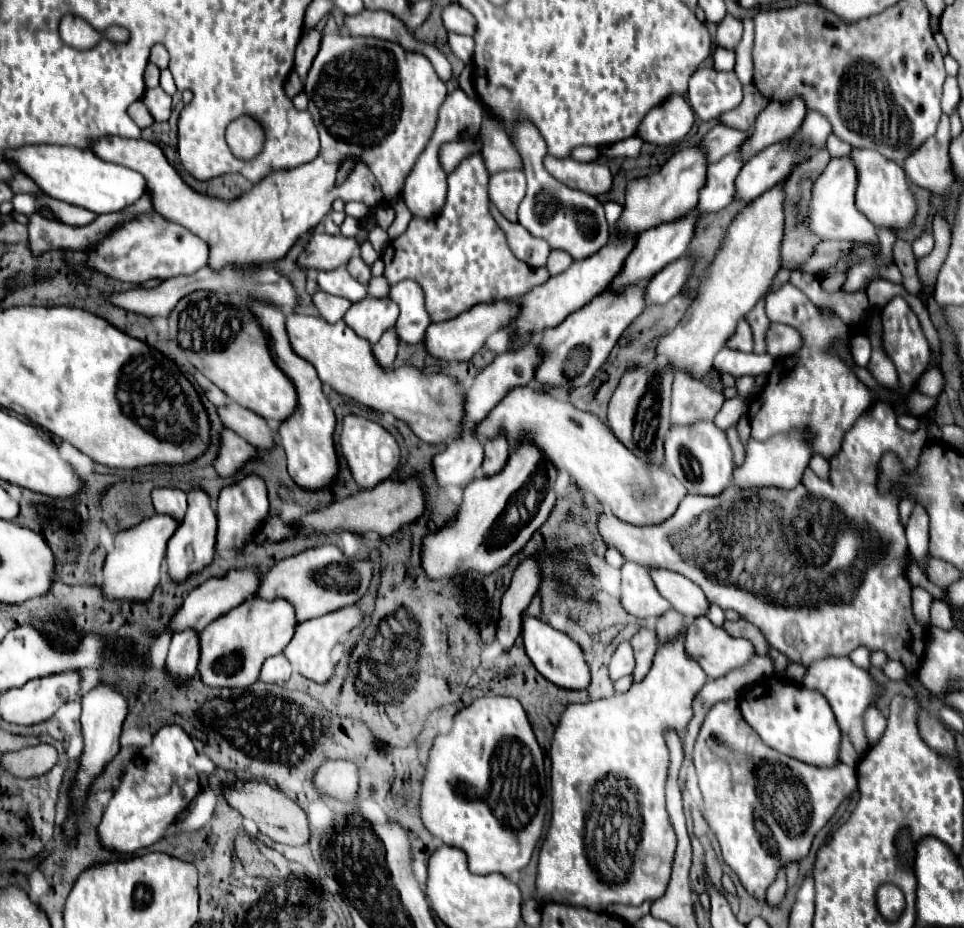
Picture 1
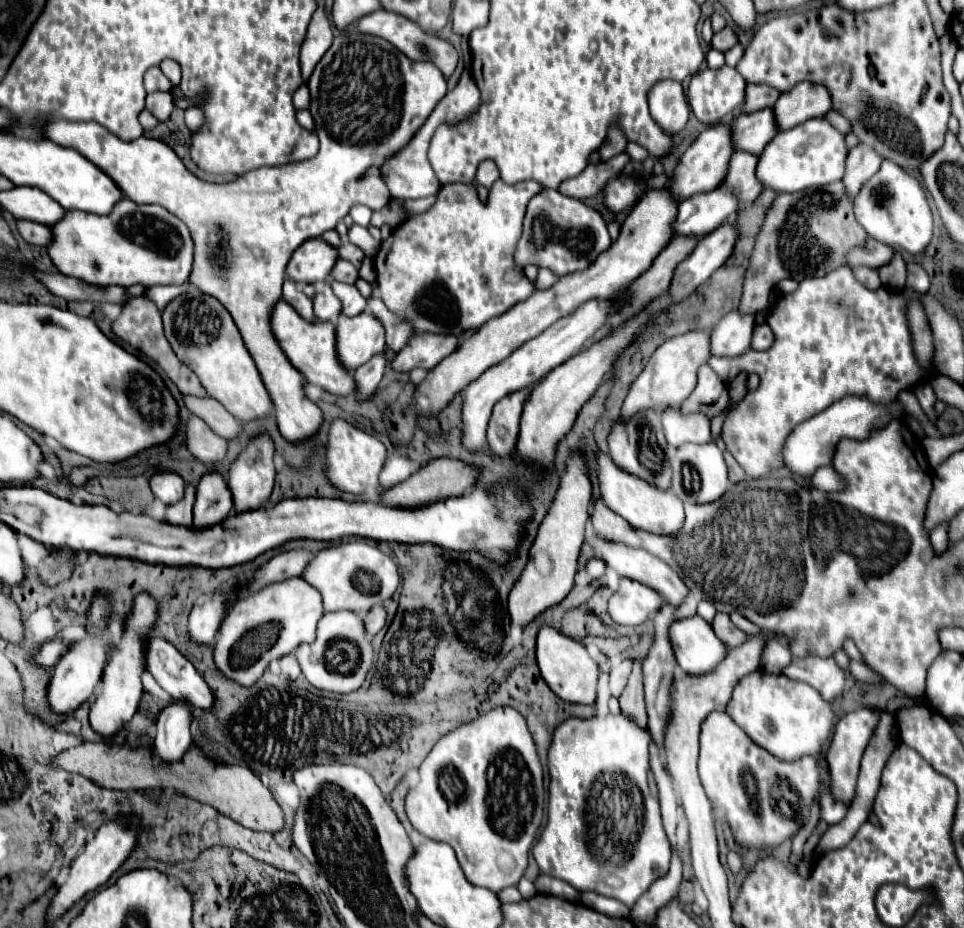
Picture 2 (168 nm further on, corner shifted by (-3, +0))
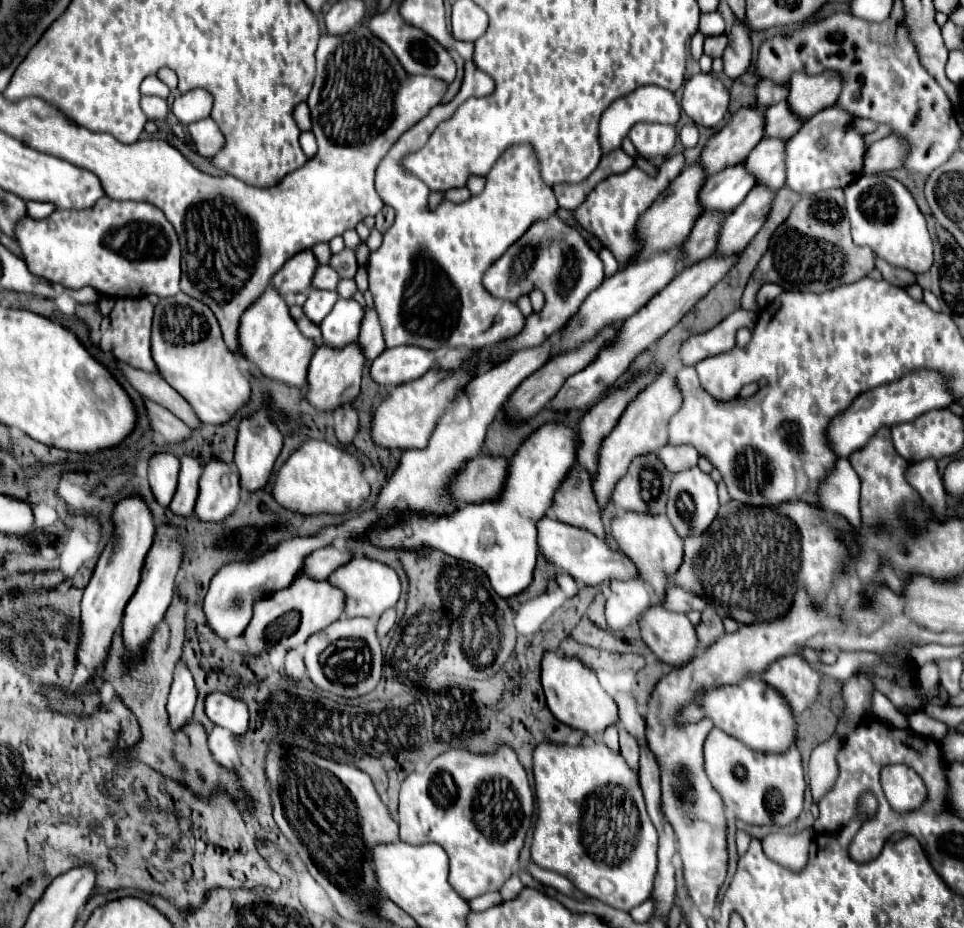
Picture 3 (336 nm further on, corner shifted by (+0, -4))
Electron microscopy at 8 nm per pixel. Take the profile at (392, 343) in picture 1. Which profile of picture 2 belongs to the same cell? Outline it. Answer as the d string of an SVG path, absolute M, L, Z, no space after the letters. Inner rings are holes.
M379 353L379 355L371 357L365 365L361 365L361 367L355 369L355 373L353 373L355 379L357 379L357 391L355 393L361 399L367 397L367 395L371 395L377 389L377 385L381 381L387 365L389 365L389 361L387 361L385 353Z

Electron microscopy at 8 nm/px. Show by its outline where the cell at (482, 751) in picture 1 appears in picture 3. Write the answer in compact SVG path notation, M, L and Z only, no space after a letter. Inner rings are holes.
M498 745L492 755L476 755L468 749L448 749L438 755L424 771L410 773L400 789L400 841L410 845L438 843L448 853L450 875L448 881L456 893L470 901L490 891L500 891L512 869L518 863L526 831L534 813L534 795L516 753L508 745Z

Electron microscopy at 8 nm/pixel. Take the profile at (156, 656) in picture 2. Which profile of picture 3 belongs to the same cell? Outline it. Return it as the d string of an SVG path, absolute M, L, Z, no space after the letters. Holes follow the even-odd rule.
M210 693L206 697L206 715L212 723L232 731L238 737L242 737L242 733L248 729L246 703L226 693Z

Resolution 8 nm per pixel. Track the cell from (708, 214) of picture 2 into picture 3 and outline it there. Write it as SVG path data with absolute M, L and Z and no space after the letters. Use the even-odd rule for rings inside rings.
M730 165L720 173L708 177L700 199L704 209L716 209L722 213L732 213L740 201L754 187L754 177L746 173L746 165Z

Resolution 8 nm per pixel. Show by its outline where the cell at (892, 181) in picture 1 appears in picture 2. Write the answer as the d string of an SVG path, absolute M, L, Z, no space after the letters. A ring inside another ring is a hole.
M887 159L881 163L881 169L863 185L861 193L855 197L853 211L857 221L873 239L887 243L897 251L903 249L917 255L931 241L933 219L923 187L905 169Z

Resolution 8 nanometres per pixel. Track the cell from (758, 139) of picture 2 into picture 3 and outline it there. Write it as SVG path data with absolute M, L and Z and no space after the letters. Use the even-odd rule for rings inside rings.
M780 101L778 105L770 105L766 111L764 137L780 137L786 141L802 127L802 123L804 119L798 119L786 101Z

